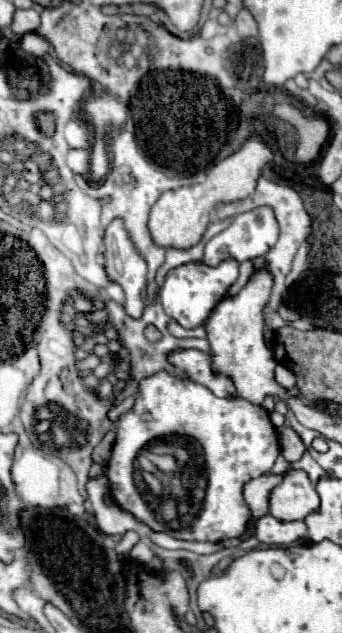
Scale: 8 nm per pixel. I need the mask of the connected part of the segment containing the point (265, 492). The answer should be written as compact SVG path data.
M284 473L280 475L262 475L256 477L252 481L248 481L248 485L244 487L244 499L252 511L252 517L264 517L268 513L268 503L270 503L270 493L276 485L280 485Z

